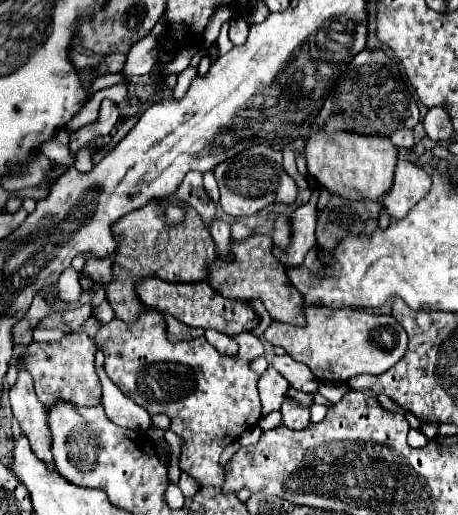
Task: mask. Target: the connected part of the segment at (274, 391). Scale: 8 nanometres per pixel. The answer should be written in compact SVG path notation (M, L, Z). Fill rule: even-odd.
M269 367L261 377L259 377L259 395L263 403L263 415L277 411L285 399L285 393L289 389L289 383L283 375L279 375L273 367Z

